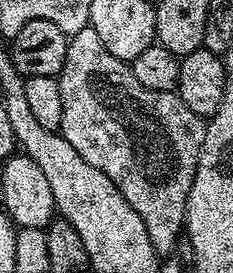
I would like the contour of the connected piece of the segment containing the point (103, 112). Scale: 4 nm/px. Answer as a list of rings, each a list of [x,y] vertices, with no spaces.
[[[90,25],[70,36],[66,61],[58,78],[62,93],[60,134],[82,153],[82,157],[86,157],[86,161],[90,161],[90,165],[102,169],[102,173],[118,185],[122,197],[126,197],[126,201],[134,205],[134,213],[142,217],[157,255],[171,256],[175,252],[172,250],[176,247],[176,234],[179,231],[181,234],[185,226],[188,194],[190,185],[194,185],[205,120],[195,115],[175,91],[155,91],[146,89],[146,85],[138,85],[138,77],[134,77],[131,66],[110,54]]]

